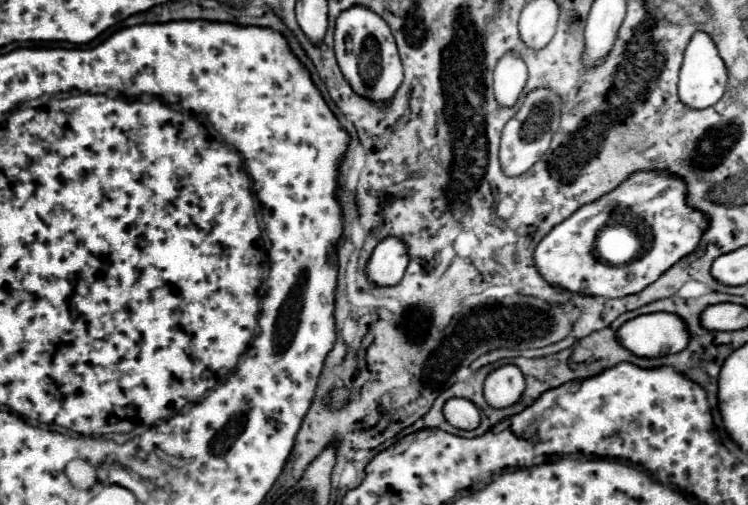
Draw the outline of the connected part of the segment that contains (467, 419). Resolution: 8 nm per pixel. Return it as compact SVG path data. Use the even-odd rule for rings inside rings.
M451 398L443 406L445 420L461 430L475 430L479 426L479 410L467 398Z

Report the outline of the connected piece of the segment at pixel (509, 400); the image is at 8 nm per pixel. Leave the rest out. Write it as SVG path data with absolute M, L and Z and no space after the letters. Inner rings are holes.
M503 364L485 378L485 400L493 408L505 408L517 402L525 390L525 380L515 364Z

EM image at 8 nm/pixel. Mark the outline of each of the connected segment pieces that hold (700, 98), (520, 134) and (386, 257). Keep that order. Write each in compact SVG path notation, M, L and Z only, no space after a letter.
M695 32L687 44L681 74L679 74L679 98L689 108L707 108L721 100L721 96L727 90L727 68L723 58L719 56L717 44L707 32Z
M535 88L535 90L527 92L523 106L503 128L499 158L501 158L501 168L505 174L509 174L509 176L523 174L541 158L541 154L545 154L555 130L559 128L561 104L563 104L561 96L551 88Z
M387 236L373 250L367 274L379 286L393 286L401 282L407 264L409 264L407 244L397 236Z

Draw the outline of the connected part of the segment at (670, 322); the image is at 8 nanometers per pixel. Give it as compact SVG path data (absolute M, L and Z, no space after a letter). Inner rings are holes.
M653 312L625 322L617 330L617 340L637 356L657 358L685 350L689 344L689 330L681 316Z

